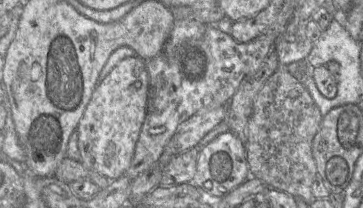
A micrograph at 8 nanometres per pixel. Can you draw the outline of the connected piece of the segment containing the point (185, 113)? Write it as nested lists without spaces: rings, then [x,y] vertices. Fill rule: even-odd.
[[[207,25],[204,35],[195,41],[186,41],[174,54],[161,52],[145,61],[148,72],[148,93],[145,119],[143,121],[134,155],[123,176],[134,180],[139,174],[156,164],[177,127],[202,109],[225,106],[235,94],[241,81],[256,72],[268,54],[274,50],[276,34],[264,34],[250,42],[239,43],[230,34],[220,31],[215,25]]]

